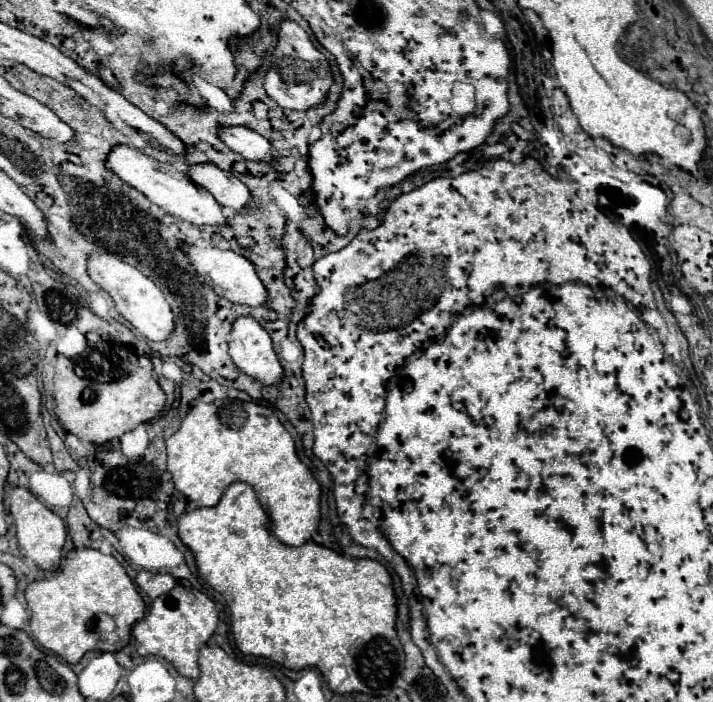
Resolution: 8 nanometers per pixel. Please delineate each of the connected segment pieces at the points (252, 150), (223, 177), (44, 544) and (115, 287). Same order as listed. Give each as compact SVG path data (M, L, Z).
M224 126L218 130L220 140L236 154L244 156L246 160L260 160L272 162L270 142L258 134L254 128L248 126Z
M210 162L190 166L188 176L196 184L206 188L216 198L218 204L230 206L236 212L242 212L250 200L250 192L240 182L240 178L236 178L232 172L226 172Z
M16 486L10 490L8 496L9 514L15 523L16 538L20 550L26 558L34 560L42 570L55 571L63 557L63 548L66 542L67 530L64 520L56 516L50 508L46 508L28 488Z
M108 252L88 258L88 274L100 288L104 288L112 296L112 302L114 302L118 314L124 320L128 320L146 340L160 342L170 336L170 332L174 328L172 310L170 310L164 294L160 292L160 288L148 276L144 276L140 270L136 270L134 266L122 262L120 258L112 256Z

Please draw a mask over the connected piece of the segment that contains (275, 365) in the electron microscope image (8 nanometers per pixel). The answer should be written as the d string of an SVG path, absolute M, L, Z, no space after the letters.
M252 316L234 320L228 338L228 354L244 374L264 386L276 384L282 378L282 366L272 348L272 338Z

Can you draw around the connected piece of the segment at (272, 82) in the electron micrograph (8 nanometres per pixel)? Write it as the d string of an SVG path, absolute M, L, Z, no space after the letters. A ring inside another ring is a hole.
M282 20L278 24L276 38L278 42L272 52L272 66L264 76L266 94L284 110L308 110L318 106L334 82L328 70L328 60L314 46L308 34L292 20Z

